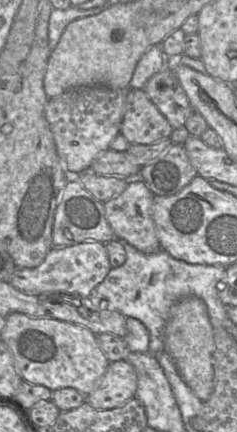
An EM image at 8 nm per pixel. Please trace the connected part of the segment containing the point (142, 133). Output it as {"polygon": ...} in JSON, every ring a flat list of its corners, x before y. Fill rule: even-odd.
{"polygon":[[142,89,127,90,120,133,129,144,150,145,169,138,173,128]]}

